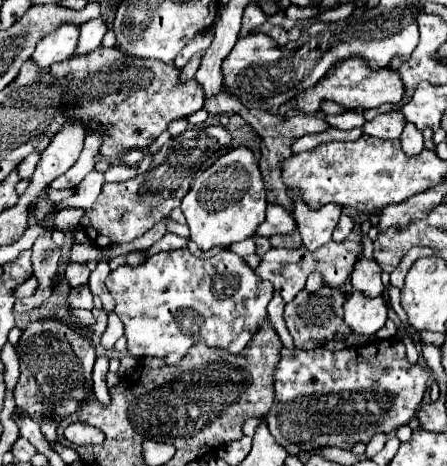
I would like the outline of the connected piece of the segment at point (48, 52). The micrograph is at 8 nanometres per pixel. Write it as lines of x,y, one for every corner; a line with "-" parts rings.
61,23
57,31
45,35
33,53
33,59
39,67
49,67
53,63
65,61
73,55
79,41
79,25
75,23

